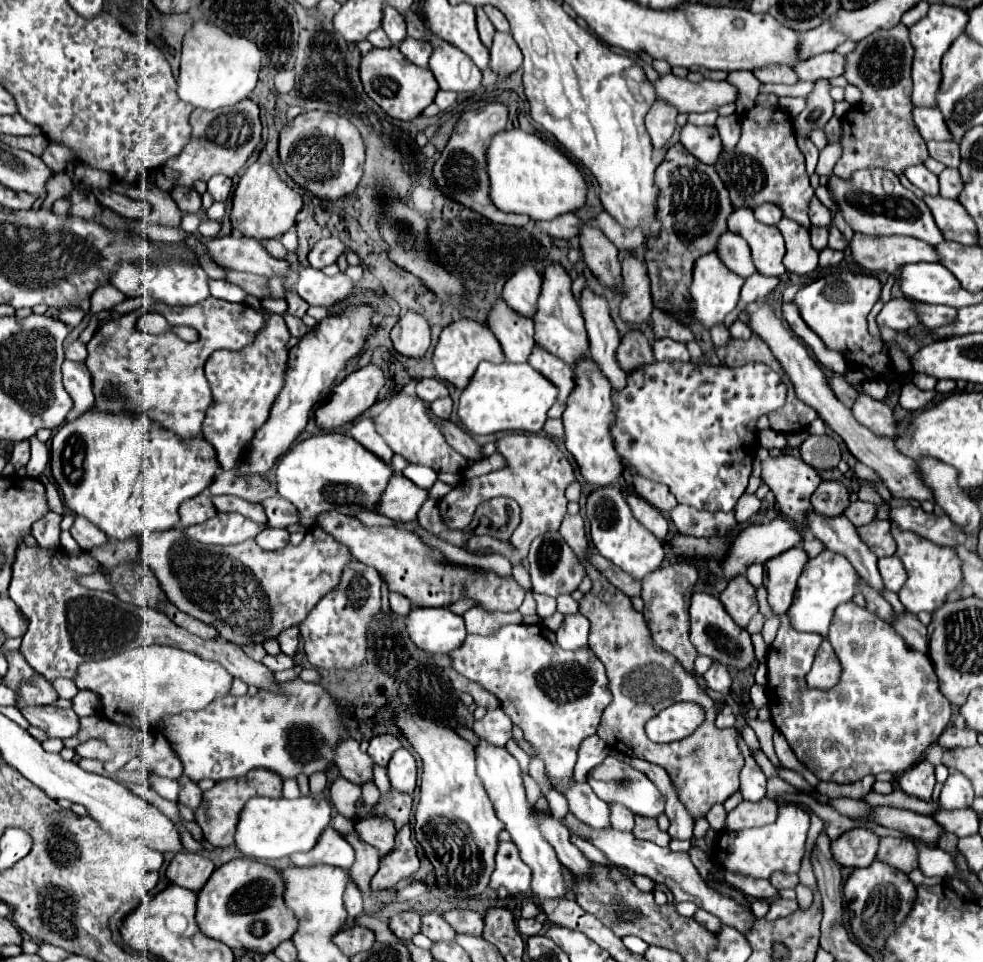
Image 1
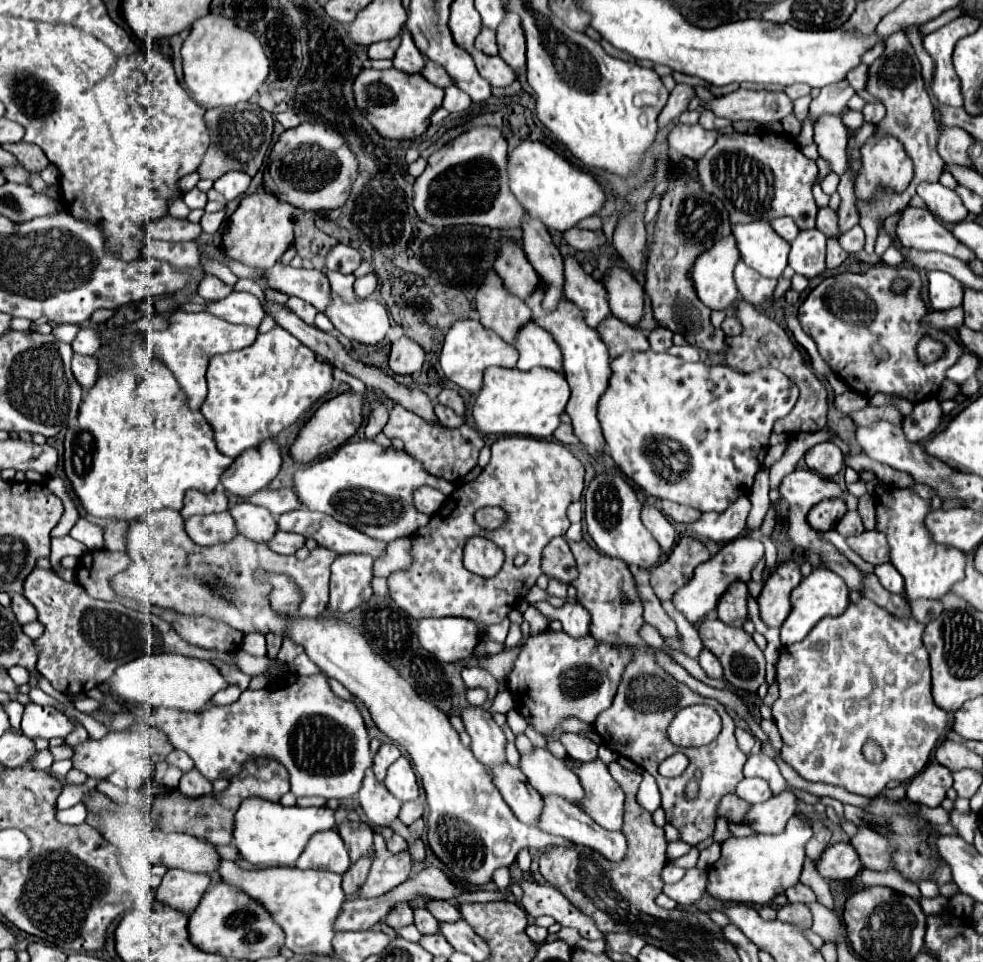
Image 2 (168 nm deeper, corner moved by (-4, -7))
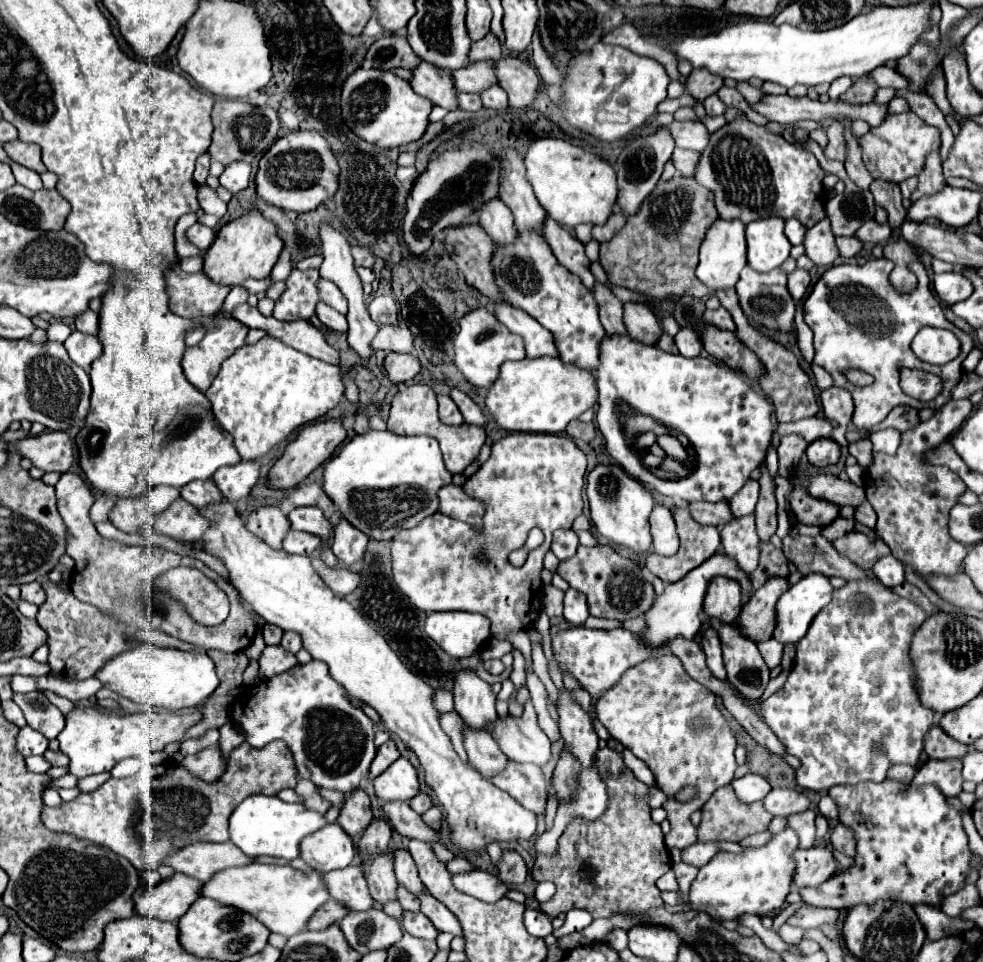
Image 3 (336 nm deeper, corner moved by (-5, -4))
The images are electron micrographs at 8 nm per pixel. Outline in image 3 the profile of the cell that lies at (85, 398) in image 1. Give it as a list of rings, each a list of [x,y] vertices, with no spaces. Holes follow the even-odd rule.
[[[74,330],[68,336],[68,340],[64,342],[64,348],[68,350],[68,356],[84,370],[90,370],[90,364],[102,354],[100,340],[96,336],[88,336],[78,330]]]

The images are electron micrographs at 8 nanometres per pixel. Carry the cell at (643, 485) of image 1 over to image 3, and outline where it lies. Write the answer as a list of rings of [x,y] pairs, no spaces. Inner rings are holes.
[[[692,502],[690,512],[696,522],[708,524],[708,526],[728,524],[734,518],[728,502]]]

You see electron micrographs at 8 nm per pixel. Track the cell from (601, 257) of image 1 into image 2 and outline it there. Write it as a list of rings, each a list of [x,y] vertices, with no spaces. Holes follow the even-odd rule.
[[[613,267],[605,273],[601,283],[607,291],[611,313],[629,325],[637,325],[643,317],[643,287],[635,277],[623,267]]]

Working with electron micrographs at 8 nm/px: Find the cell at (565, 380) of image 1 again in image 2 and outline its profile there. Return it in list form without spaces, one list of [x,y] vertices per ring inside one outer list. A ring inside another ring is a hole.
[[[527,323],[517,339],[519,361],[517,367],[527,371],[533,367],[553,369],[557,373],[563,371],[563,355],[553,335],[535,323]]]

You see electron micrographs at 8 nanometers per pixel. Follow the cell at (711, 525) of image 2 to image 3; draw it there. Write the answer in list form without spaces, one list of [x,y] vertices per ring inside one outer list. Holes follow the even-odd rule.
[[[748,480],[744,484],[744,488],[730,500],[730,508],[732,508],[732,514],[738,518],[738,516],[746,516],[746,514],[752,514],[754,508],[756,508],[756,502],[758,502],[758,482],[756,480]]]

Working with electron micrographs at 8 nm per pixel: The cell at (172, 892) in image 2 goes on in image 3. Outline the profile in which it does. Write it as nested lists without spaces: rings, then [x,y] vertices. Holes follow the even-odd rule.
[[[176,872],[172,878],[162,880],[158,886],[146,890],[144,896],[148,900],[146,906],[148,910],[144,912],[144,916],[152,920],[156,918],[166,922],[176,922],[200,896],[200,886],[202,886],[200,880]]]

